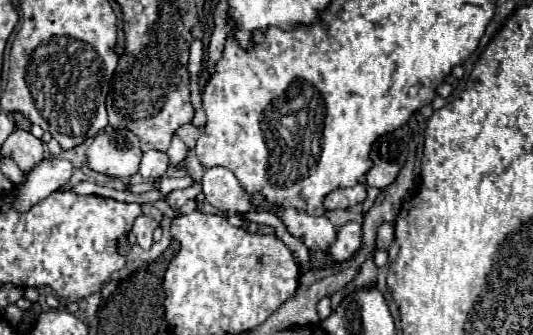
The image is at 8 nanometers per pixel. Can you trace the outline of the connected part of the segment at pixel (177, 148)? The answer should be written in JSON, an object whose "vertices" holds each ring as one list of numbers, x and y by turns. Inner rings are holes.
{"vertices":[[175,133,175,135,173,135,173,141,171,141,171,147,169,147,169,151,167,151,167,155,171,157,171,167,177,167,177,163,185,159,187,151,189,151,187,145,185,145,183,139]]}

